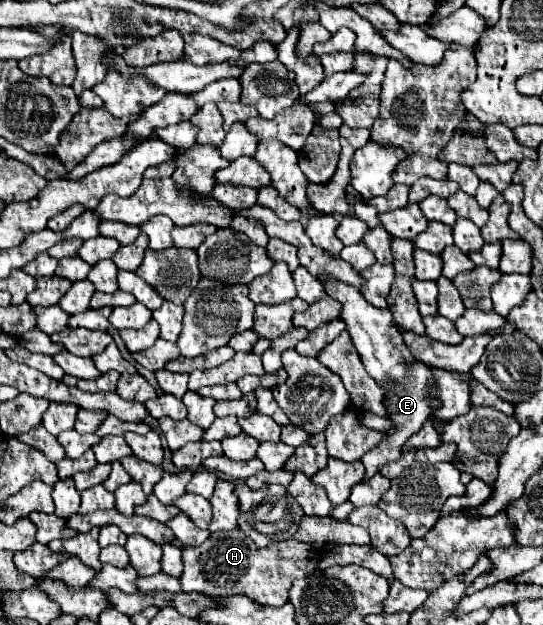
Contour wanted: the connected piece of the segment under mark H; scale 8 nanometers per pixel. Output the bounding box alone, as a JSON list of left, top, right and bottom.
[183,529,317,605]

